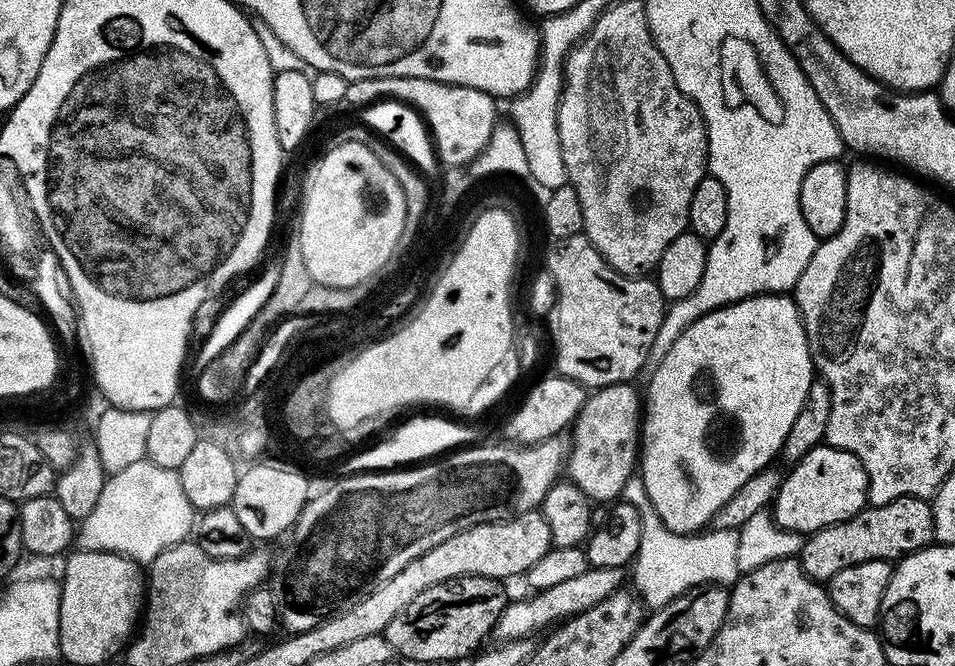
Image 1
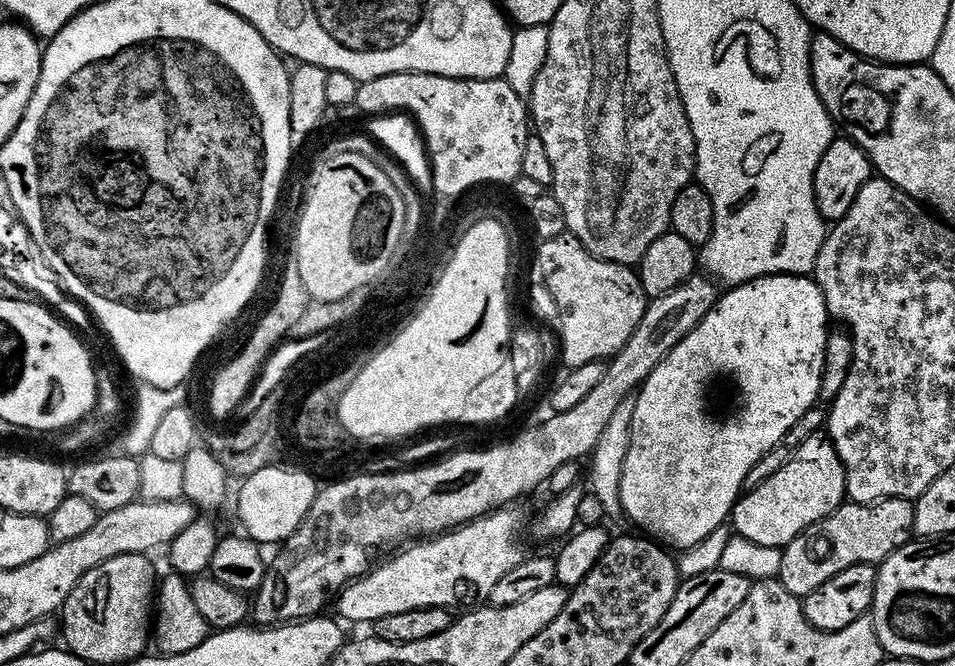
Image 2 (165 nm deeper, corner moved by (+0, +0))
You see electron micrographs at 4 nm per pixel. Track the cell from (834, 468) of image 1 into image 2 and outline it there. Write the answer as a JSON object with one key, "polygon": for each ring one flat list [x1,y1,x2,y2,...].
{"polygon":[[817,434,806,438,798,450,778,470,778,474,770,474,766,482,758,482,758,486,747,489,743,494,736,497,736,504,730,513,730,528,737,536,757,543,759,546,783,549,785,544,798,538,806,526,826,518,839,504,845,503,846,493,844,490,844,467,838,458,838,450,834,450,832,439,826,434]]}

